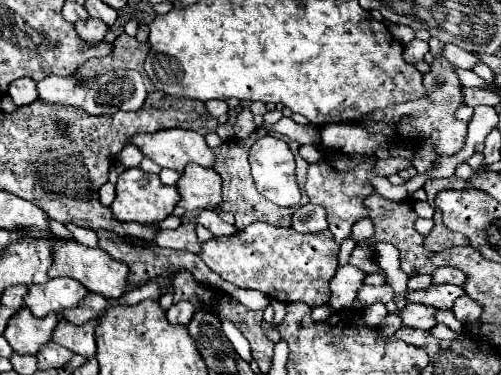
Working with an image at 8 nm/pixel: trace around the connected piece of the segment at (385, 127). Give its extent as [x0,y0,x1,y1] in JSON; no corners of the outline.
[361,54,467,156]

